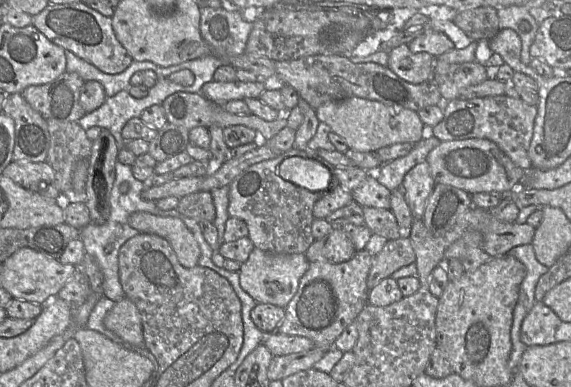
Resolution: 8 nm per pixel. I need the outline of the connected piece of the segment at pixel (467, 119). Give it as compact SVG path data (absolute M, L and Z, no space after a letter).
M507 95L457 98L447 103L442 121L433 127L433 135L441 142L471 138L491 140L515 165L528 170L532 166L528 151L537 113L537 106Z

